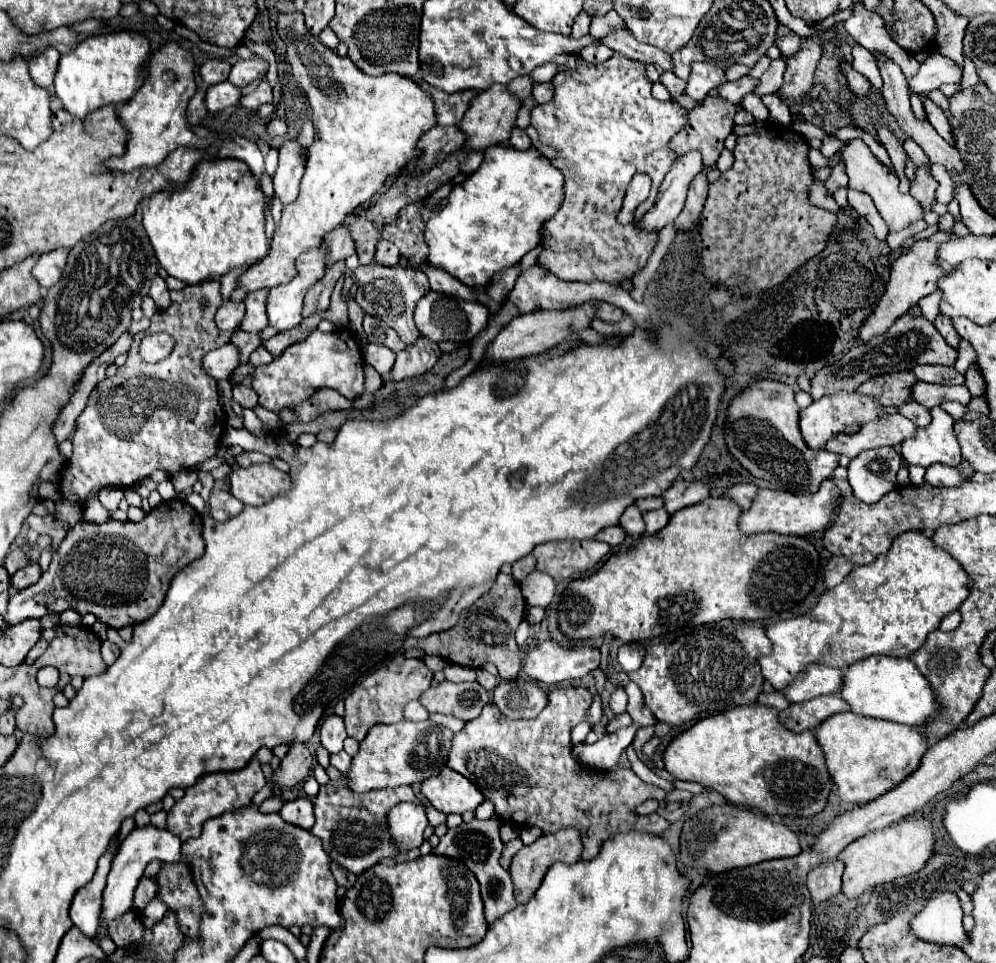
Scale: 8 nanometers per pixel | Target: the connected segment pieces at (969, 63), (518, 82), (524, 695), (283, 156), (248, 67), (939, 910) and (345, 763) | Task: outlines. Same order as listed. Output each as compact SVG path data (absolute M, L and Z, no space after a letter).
M965 56L963 78L961 78L961 88L973 86L975 82L979 82L979 76L977 76L977 72L975 72L975 64L973 64L973 61L970 58Z
M519 76L519 78L515 78L515 80L509 84L509 90L515 92L515 94L519 94L521 100L525 100L525 98L531 96L533 84L535 84L535 82L533 82L531 76Z
M533 680L501 682L493 690L493 702L509 718L535 718L547 700L547 692Z
M291 136L279 146L279 166L273 178L273 186L283 204L293 202L299 194L299 182L305 172L305 150L307 148L301 146L297 136Z
M251 56L247 60L237 60L231 68L229 74L229 82L235 86L247 86L253 80L257 80L259 76L265 76L269 70L269 62L263 60L261 56Z
M943 892L931 898L921 912L913 916L909 928L913 936L935 942L957 946L965 938L965 928L961 924L963 910L959 898L953 892Z
M347 752L333 754L333 756L331 756L331 766L335 766L337 770L341 770L343 774L347 774L349 768L351 768L351 756L349 756Z

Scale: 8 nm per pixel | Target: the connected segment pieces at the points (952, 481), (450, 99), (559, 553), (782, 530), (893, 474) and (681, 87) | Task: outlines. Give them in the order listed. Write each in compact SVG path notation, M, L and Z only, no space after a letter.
M935 464L935 466L929 466L927 472L925 472L925 482L929 482L931 486L961 486L963 482L967 482L969 478L965 478L961 474L961 470L957 468L949 468L949 466L943 466L943 464Z
M429 86L429 92L433 94L433 100L437 104L437 124L459 124L471 100L477 96L475 90L447 94L433 86Z
M563 540L535 546L537 568L551 574L557 582L569 580L575 572L595 568L611 548L599 540Z
M829 478L821 484L819 492L815 494L789 494L785 490L759 490L759 498L755 498L755 506L751 510L743 512L739 526L743 534L757 534L757 532L777 532L777 534L795 534L795 536L807 536L813 532L823 532L827 526L831 526L831 516L837 512L837 500L839 500L839 488Z
M895 448L865 450L849 462L847 482L851 484L857 500L865 504L875 504L887 492L897 488L899 468L901 456L897 454Z
M663 72L661 82L667 86L671 96L679 96L679 94L685 92L685 82L681 78L677 78L673 72Z

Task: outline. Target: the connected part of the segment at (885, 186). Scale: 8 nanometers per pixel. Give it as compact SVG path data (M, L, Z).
M851 140L849 144L845 144L841 148L841 154L843 154L843 160L847 164L849 186L867 192L873 198L875 208L879 210L881 218L885 220L889 232L901 232L901 230L909 228L911 224L923 220L923 208L921 208L921 204L913 196L903 194L899 190L899 178L897 178L897 174L891 172L885 164L881 164L861 140Z

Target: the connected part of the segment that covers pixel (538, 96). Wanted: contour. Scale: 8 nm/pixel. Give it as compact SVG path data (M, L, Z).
M541 82L541 84L535 84L535 92L533 92L533 96L535 96L535 100L539 102L539 104L545 104L545 102L549 102L551 98L553 98L553 84L551 82Z

